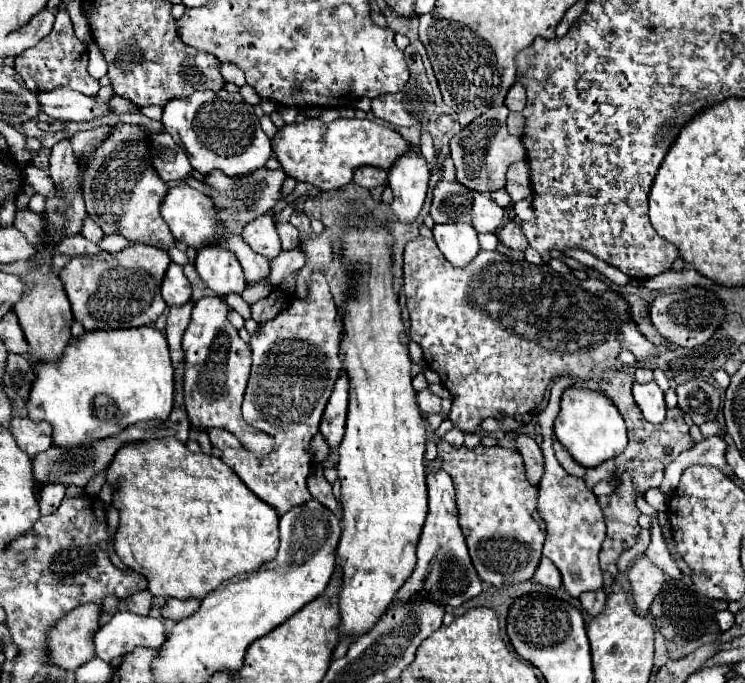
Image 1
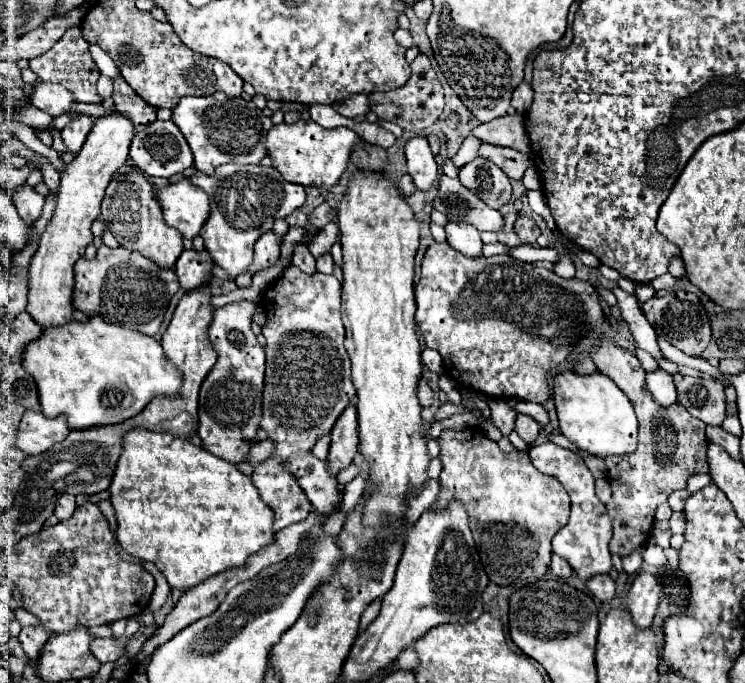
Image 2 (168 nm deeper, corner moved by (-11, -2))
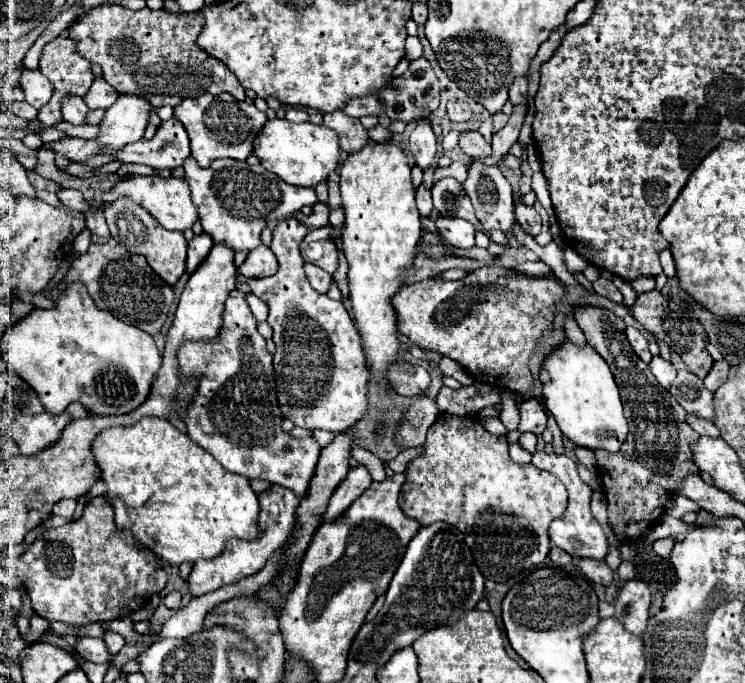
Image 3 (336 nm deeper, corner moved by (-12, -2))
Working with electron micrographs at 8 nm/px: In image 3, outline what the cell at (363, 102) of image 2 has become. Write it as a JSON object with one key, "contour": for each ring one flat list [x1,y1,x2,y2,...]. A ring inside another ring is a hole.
{"contour":[[340,110,324,114,324,124,338,134,340,148,348,154,358,152,362,146,366,146,370,142,366,128,360,124,360,120,344,116,344,112,340,112]]}

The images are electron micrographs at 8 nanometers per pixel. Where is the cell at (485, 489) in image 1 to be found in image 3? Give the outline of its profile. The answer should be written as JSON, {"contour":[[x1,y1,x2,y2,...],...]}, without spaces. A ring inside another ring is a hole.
{"contour":[[440,414,438,420,432,424,432,428,428,430,428,438,426,438,426,444,424,444,424,452,422,456,414,458,408,462,408,480,402,484,402,490,400,490,400,508,402,512,408,516,408,518,414,518,416,522,420,522,422,526,428,526,428,524,434,524,438,520,444,520,452,526,456,526,462,534,464,534,464,540,466,544,470,546,472,550,472,556,474,556,474,562,476,566,480,568,482,576,486,580,492,580,492,582,506,582,508,578,524,572,524,570,530,570,534,566,540,566,546,556,548,556,548,550,550,550,550,540,548,540,548,526,552,520,556,520,558,516,564,514,564,508,568,504,568,494,566,494,566,488,560,484,560,482,552,482,550,474,546,476,546,472,534,468,532,464,528,466,520,466,516,462,510,460,508,456,508,444,506,444,506,436,496,436,496,434,490,434,486,432,482,426,480,426,480,420,478,418,468,418,468,416,454,416,454,414]]}

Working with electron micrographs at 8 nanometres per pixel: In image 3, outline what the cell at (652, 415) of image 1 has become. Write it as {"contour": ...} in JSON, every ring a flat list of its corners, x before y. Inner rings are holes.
{"contour":[[654,356,654,358,652,358,650,370,652,370,652,374,656,376,656,380,660,382,660,386,664,386,666,390,670,388,672,380,676,378,676,368,674,368,670,362,666,362,662,356]]}

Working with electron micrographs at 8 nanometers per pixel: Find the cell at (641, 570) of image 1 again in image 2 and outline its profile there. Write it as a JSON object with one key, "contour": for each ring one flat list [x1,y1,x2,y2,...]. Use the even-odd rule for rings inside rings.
{"contour":[[639,572,627,594,627,608,633,614,635,624,639,624,641,628,651,626,659,606,659,596,661,586,657,582,657,576,649,572]]}

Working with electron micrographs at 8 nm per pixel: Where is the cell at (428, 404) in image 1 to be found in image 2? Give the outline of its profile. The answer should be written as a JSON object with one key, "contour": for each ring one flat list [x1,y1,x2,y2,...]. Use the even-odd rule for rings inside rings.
{"contour":[[421,380,421,384,419,384,419,402,421,402,421,406,423,408,429,408,431,404,433,404,433,390,429,388,429,384,427,384,427,380]]}

